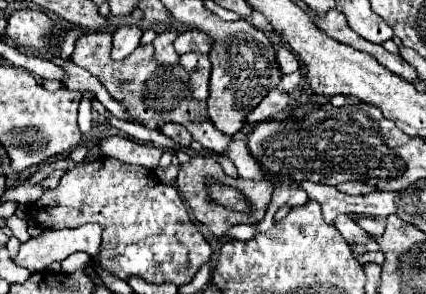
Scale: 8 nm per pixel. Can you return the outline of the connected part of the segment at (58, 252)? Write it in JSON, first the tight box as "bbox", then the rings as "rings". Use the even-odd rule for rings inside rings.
{"bbox":[16,224,102,272],"rings":[[[84,224],[74,230],[46,230],[42,236],[20,246],[16,264],[30,272],[42,272],[54,260],[64,260],[74,252],[88,252],[96,262],[100,254],[102,228],[100,224]]]}

